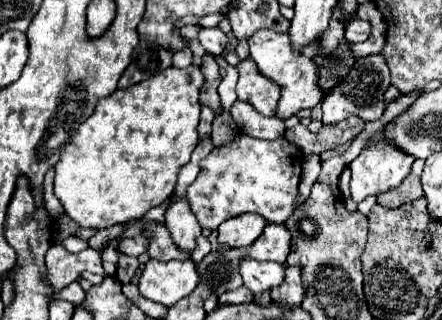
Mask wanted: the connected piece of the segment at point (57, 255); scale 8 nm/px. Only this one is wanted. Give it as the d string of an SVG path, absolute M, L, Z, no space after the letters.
M54 244L46 254L46 268L48 268L48 282L56 290L62 290L70 282L78 280L84 270L108 276L102 268L102 258L94 248L86 248L78 254L72 254L62 244Z

